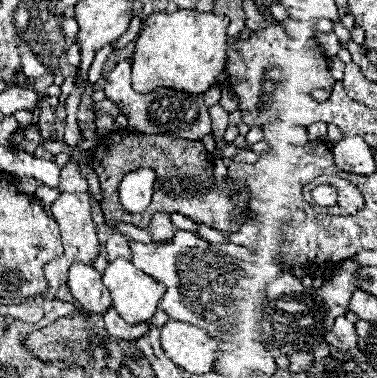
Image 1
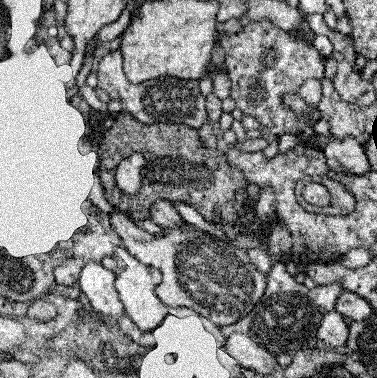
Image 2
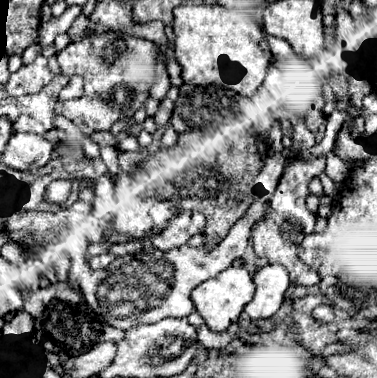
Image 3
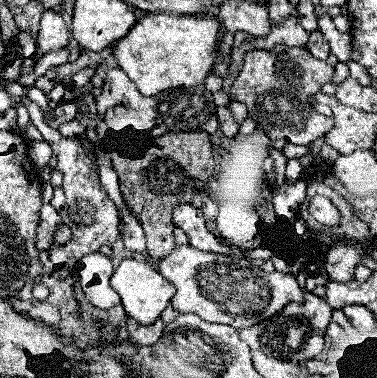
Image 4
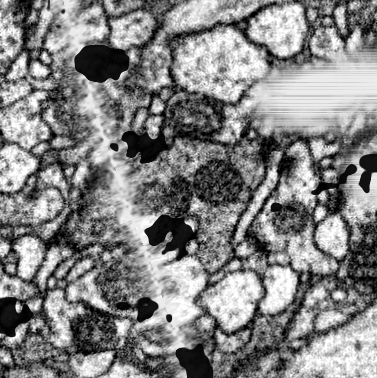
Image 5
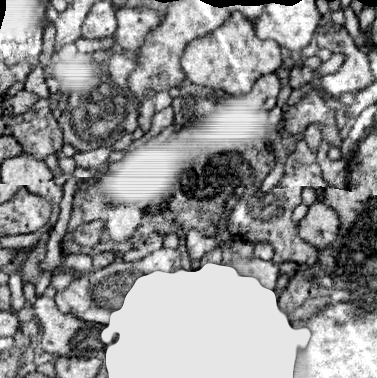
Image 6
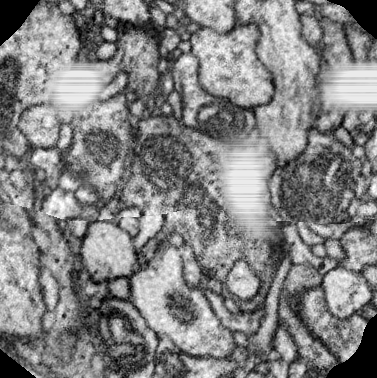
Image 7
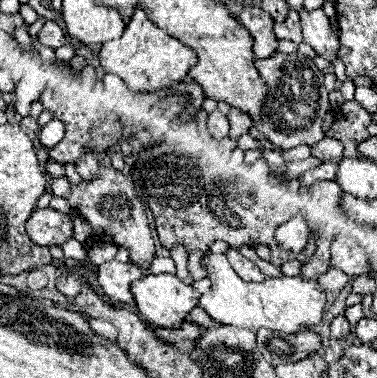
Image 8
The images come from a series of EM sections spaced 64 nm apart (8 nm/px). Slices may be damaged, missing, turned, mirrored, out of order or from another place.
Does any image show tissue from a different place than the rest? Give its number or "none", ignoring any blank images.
none

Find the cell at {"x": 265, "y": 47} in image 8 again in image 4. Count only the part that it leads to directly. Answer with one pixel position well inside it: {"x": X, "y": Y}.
{"x": 252, "y": 18}

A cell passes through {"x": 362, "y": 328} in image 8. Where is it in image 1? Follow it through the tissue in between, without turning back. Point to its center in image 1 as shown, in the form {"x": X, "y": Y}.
{"x": 363, "y": 304}

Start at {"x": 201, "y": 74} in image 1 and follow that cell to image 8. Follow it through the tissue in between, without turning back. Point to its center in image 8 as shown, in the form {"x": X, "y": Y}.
{"x": 148, "y": 59}

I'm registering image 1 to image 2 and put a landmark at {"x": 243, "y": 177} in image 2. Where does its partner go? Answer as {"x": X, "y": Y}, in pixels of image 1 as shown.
{"x": 251, "y": 192}

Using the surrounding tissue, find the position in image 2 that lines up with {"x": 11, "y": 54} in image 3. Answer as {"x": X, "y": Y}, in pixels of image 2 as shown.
{"x": 373, "y": 65}

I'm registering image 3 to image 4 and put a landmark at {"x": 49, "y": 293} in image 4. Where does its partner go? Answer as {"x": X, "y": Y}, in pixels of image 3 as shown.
{"x": 312, "y": 308}

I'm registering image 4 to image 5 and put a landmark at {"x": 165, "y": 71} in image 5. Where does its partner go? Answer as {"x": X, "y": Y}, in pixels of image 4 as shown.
{"x": 214, "y": 63}

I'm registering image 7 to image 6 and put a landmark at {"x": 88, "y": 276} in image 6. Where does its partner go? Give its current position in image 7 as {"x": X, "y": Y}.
{"x": 215, "y": 313}

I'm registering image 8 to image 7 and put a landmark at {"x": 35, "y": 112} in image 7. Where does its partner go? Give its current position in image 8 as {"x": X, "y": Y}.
{"x": 36, "y": 220}

